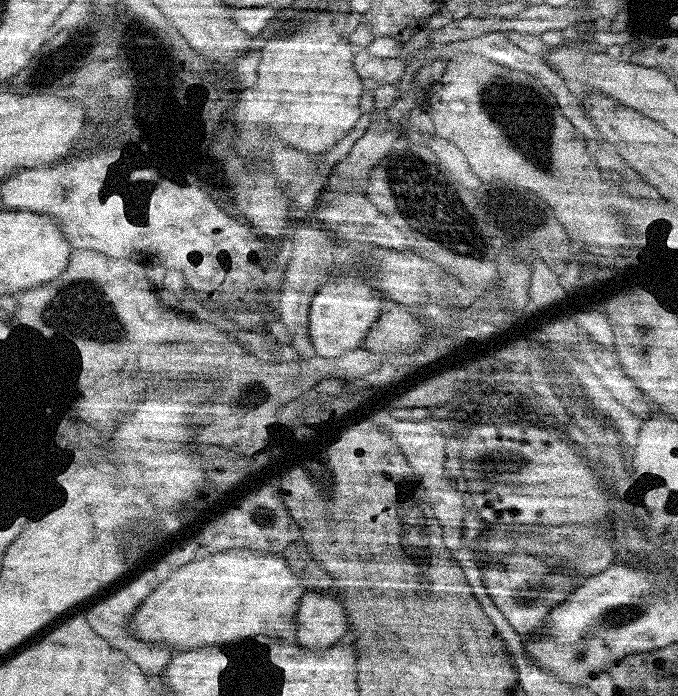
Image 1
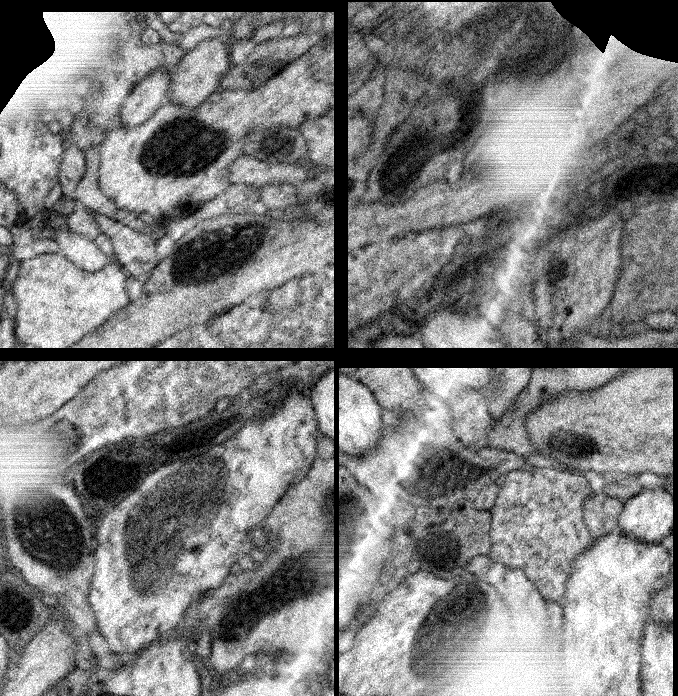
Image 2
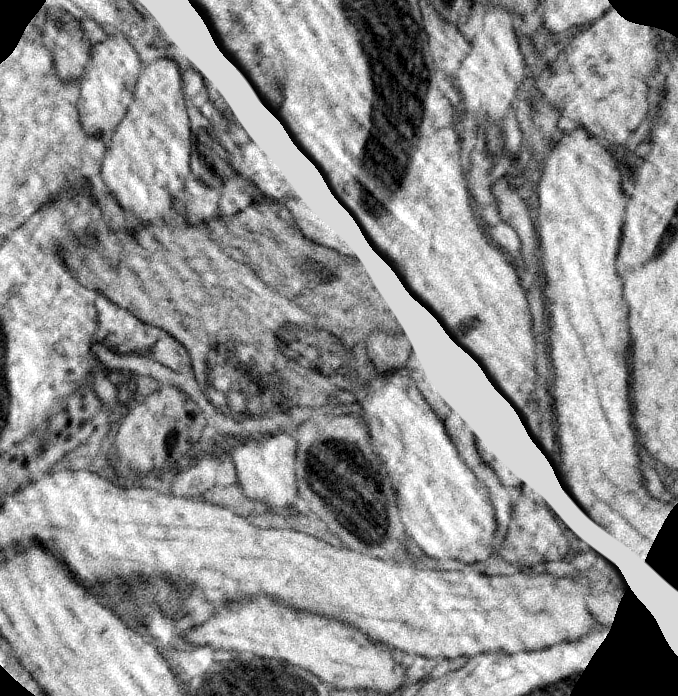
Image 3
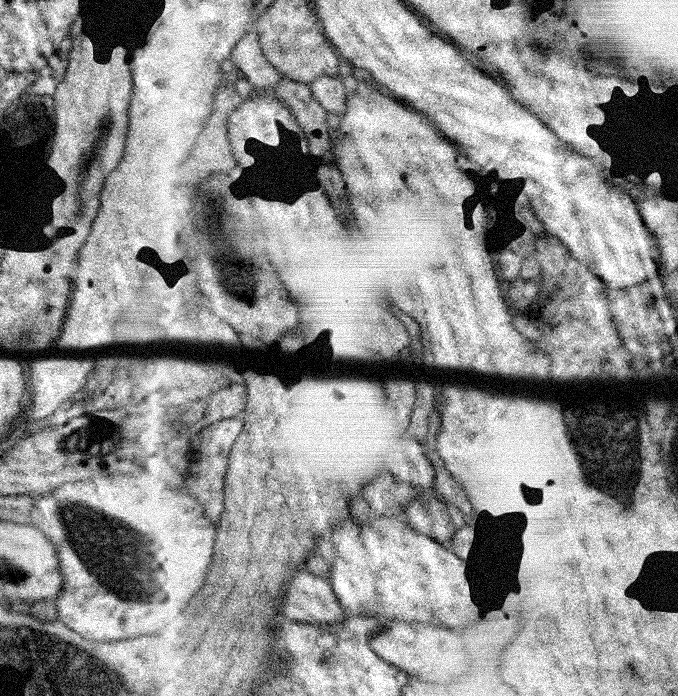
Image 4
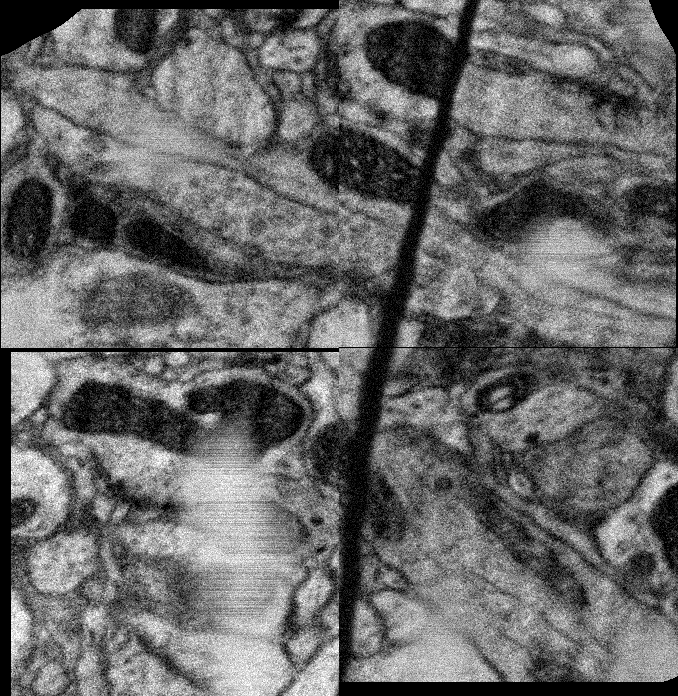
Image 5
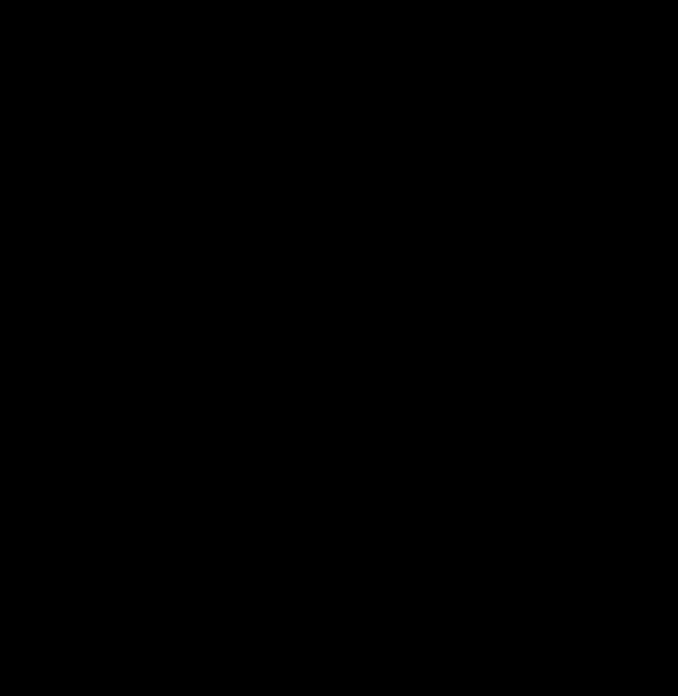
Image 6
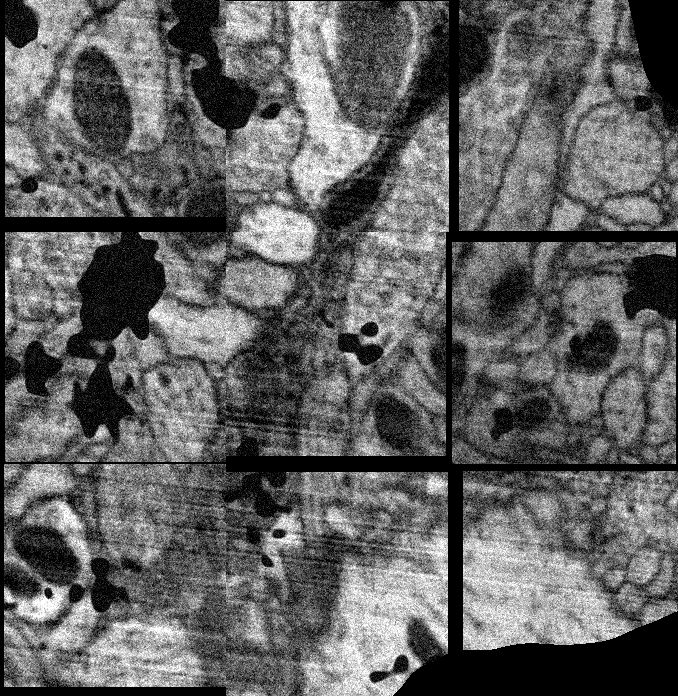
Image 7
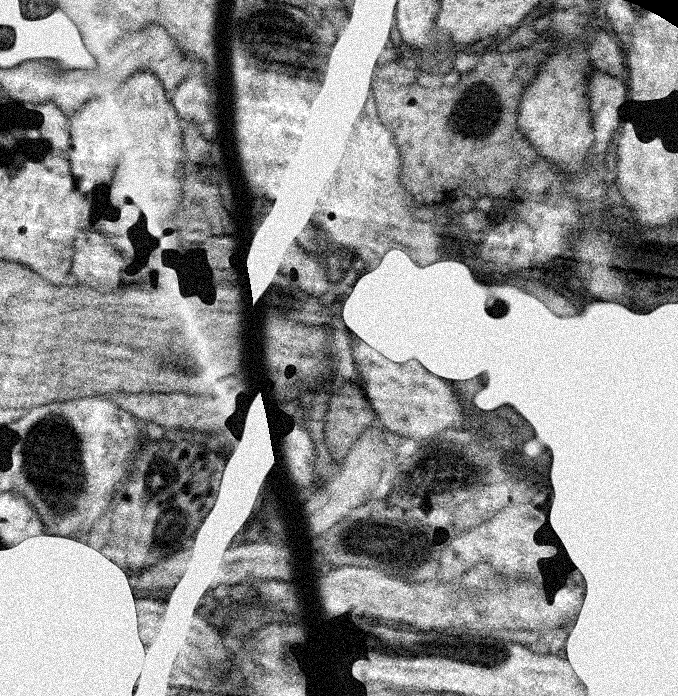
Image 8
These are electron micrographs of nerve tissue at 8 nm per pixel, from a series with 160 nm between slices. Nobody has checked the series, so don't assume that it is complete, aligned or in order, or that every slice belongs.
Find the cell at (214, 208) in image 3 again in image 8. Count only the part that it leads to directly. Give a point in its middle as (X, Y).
(198, 218)

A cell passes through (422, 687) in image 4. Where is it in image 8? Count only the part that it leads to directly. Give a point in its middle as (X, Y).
(54, 129)

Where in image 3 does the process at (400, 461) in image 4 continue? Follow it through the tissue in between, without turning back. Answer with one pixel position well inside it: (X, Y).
(237, 194)

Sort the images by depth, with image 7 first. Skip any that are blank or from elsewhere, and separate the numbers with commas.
7, 2, 5, 1, 8, 4, 3

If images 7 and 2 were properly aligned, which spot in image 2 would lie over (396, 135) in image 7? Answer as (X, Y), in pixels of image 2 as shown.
(205, 439)

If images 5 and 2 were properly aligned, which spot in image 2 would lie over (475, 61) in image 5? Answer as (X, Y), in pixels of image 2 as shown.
(256, 78)

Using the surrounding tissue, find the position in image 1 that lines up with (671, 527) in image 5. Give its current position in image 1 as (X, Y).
(580, 652)

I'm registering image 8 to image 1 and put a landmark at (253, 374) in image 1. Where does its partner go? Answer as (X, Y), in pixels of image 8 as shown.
(345, 254)

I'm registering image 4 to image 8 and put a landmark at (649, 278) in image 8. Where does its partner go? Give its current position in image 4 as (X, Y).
(510, 92)

